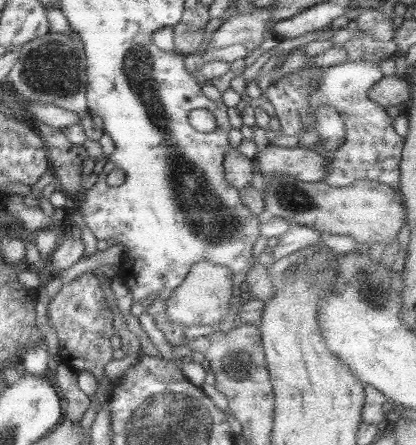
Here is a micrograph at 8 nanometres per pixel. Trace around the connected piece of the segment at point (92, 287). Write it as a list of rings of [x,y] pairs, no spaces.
[[[86,271],[51,295],[46,315],[46,324],[56,332],[57,356],[60,362],[75,372],[86,370],[96,382],[102,380],[103,366],[112,358],[108,338],[115,332],[112,327],[112,312],[100,289],[100,282],[93,271]]]

